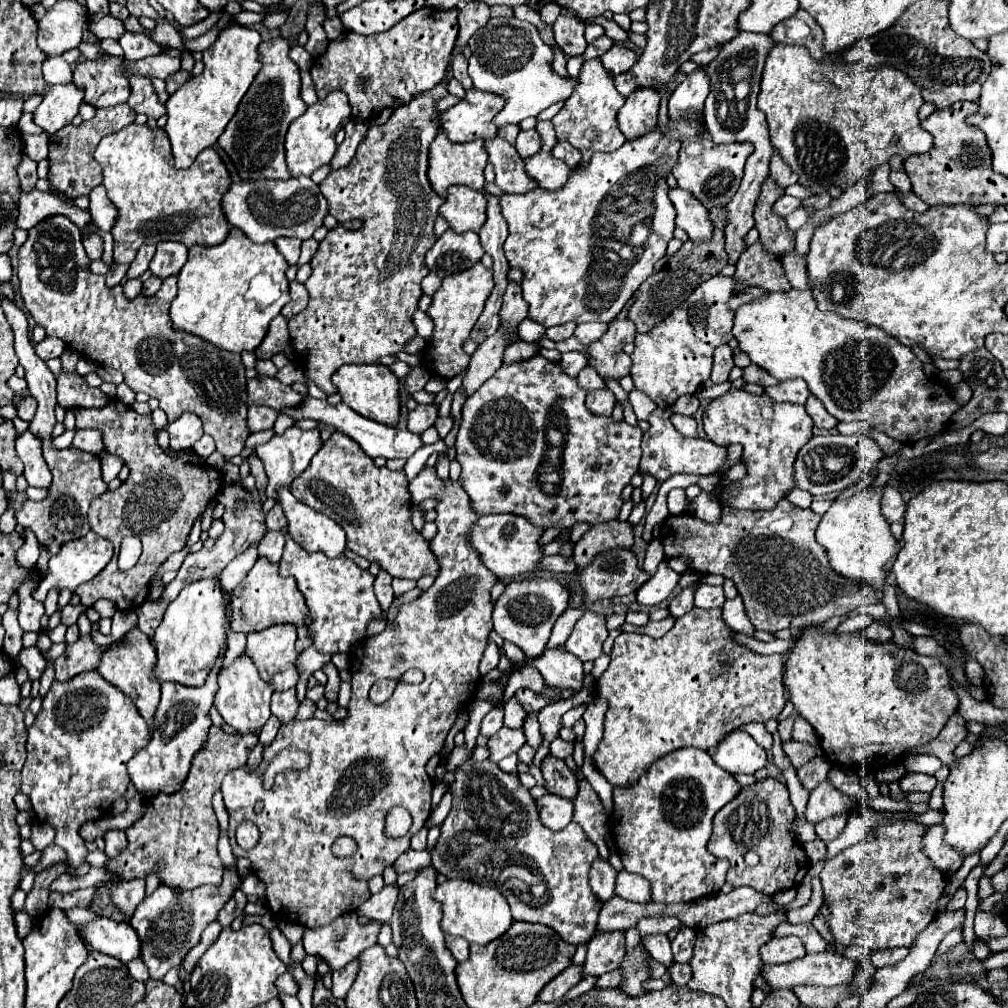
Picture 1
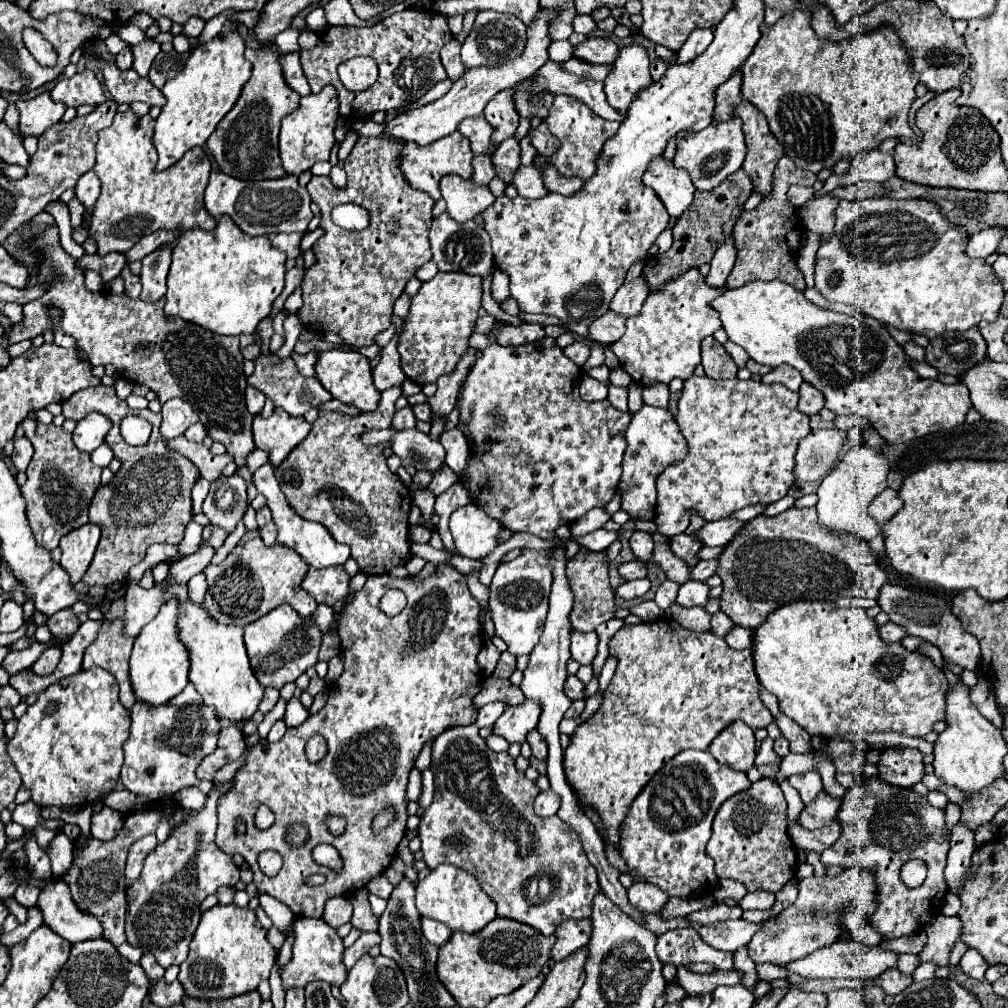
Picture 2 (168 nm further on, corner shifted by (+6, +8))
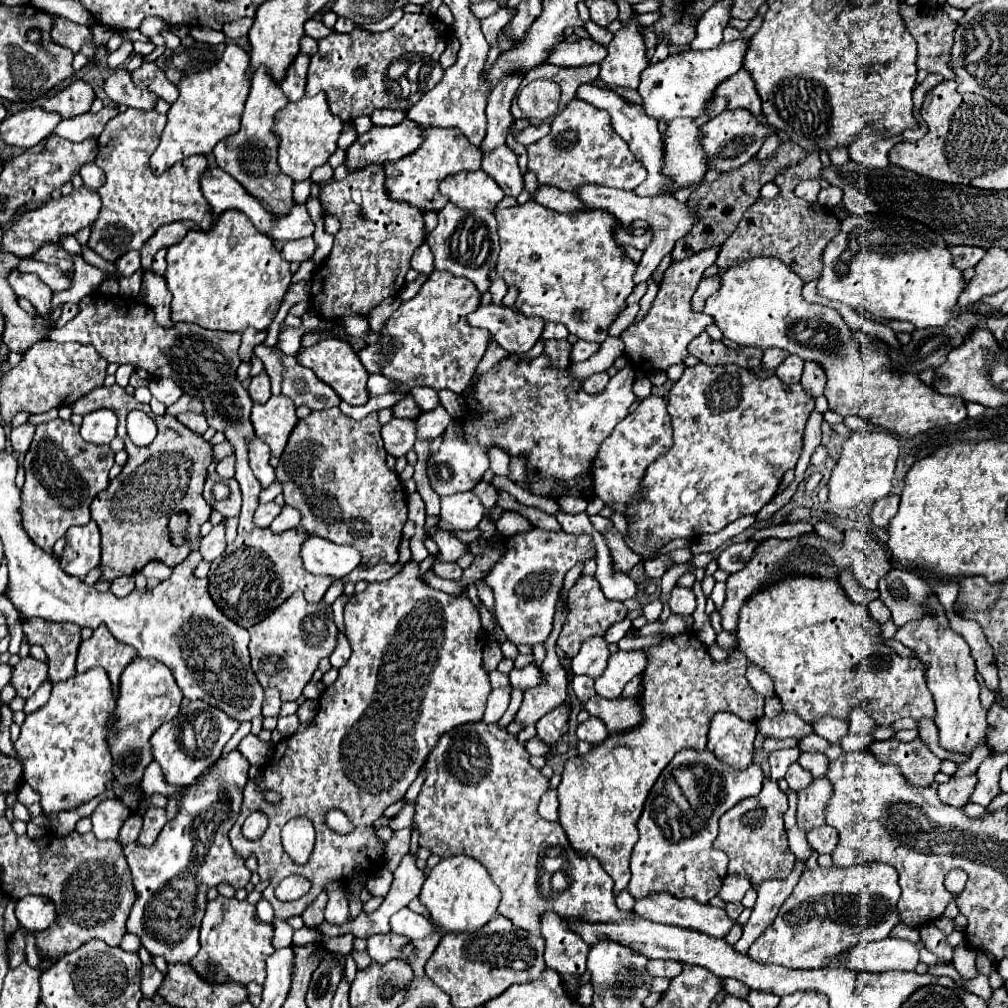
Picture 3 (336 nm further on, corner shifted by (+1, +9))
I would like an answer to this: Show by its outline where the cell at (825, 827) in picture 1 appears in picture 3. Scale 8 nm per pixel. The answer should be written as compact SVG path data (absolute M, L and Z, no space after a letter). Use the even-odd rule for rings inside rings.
M817 777L811 781L809 787L797 791L797 795L799 795L799 801L797 801L799 827L809 831L809 829L825 825L823 809L825 809L825 801L831 791L833 791L833 787L829 785L827 777Z

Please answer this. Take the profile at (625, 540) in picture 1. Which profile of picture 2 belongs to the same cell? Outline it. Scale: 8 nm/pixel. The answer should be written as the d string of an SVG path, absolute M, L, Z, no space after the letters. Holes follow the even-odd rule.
M582 550L574 558L568 560L566 574L570 578L570 588L574 592L574 610L572 610L572 628L580 632L590 632L598 624L610 620L614 616L614 592L608 584L608 558L606 550L600 552L590 552Z

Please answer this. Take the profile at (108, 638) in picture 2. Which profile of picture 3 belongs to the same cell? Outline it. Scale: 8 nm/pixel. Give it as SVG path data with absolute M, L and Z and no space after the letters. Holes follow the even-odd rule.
M99 625L91 639L81 641L79 655L77 655L77 673L83 673L91 667L103 667L109 675L111 687L117 695L117 681L123 673L123 669L135 659L135 649L131 645L119 643L115 637L111 637L109 629L105 625Z

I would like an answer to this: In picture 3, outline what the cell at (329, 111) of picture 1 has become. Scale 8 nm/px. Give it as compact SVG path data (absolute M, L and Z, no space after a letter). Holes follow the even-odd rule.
M325 95L301 97L297 103L287 103L275 115L273 133L279 139L279 169L289 175L293 181L307 181L315 167L327 163L331 153L337 149L337 137L343 129L343 123L329 113Z

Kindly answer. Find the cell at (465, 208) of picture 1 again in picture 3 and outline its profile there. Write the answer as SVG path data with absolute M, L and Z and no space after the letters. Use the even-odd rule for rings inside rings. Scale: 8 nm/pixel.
M481 169L471 173L461 171L453 177L447 177L441 183L441 193L463 209L495 209L495 205L505 197L495 179Z

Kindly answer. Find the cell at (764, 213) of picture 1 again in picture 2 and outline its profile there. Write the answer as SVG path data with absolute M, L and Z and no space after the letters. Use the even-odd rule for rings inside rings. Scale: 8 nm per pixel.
M742 102L740 110L736 110L736 116L740 116L744 122L744 136L748 146L742 170L750 176L754 192L766 198L772 192L772 172L784 150L770 132L766 116L750 102Z

